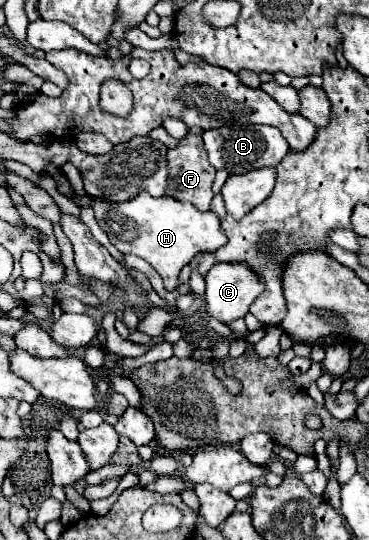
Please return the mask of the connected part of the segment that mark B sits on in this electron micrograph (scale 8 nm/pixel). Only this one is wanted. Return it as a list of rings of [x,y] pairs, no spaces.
[[[235,124],[223,126],[215,130],[203,132],[203,142],[209,154],[209,162],[219,170],[227,170],[229,174],[245,174],[257,168],[275,168],[283,156],[289,152],[287,140],[281,136],[277,128],[271,126],[251,126],[251,124]]]

